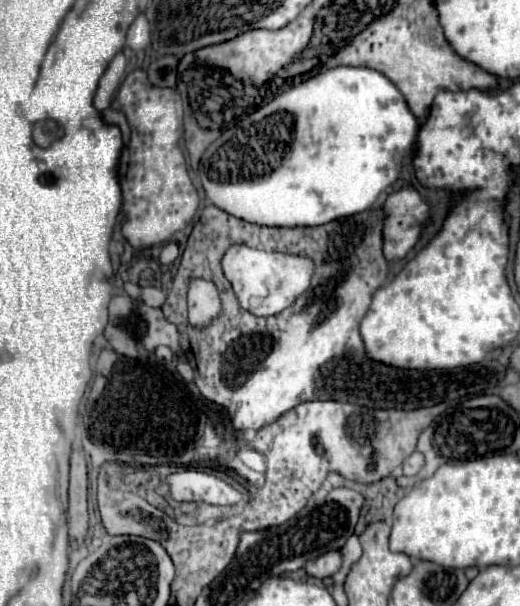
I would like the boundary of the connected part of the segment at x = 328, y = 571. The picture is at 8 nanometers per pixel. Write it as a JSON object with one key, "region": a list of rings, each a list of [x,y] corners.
{"region":[[[327,552],[325,556],[319,556],[317,560],[311,560],[307,564],[307,576],[311,578],[327,578],[333,576],[341,568],[341,552]]]}

